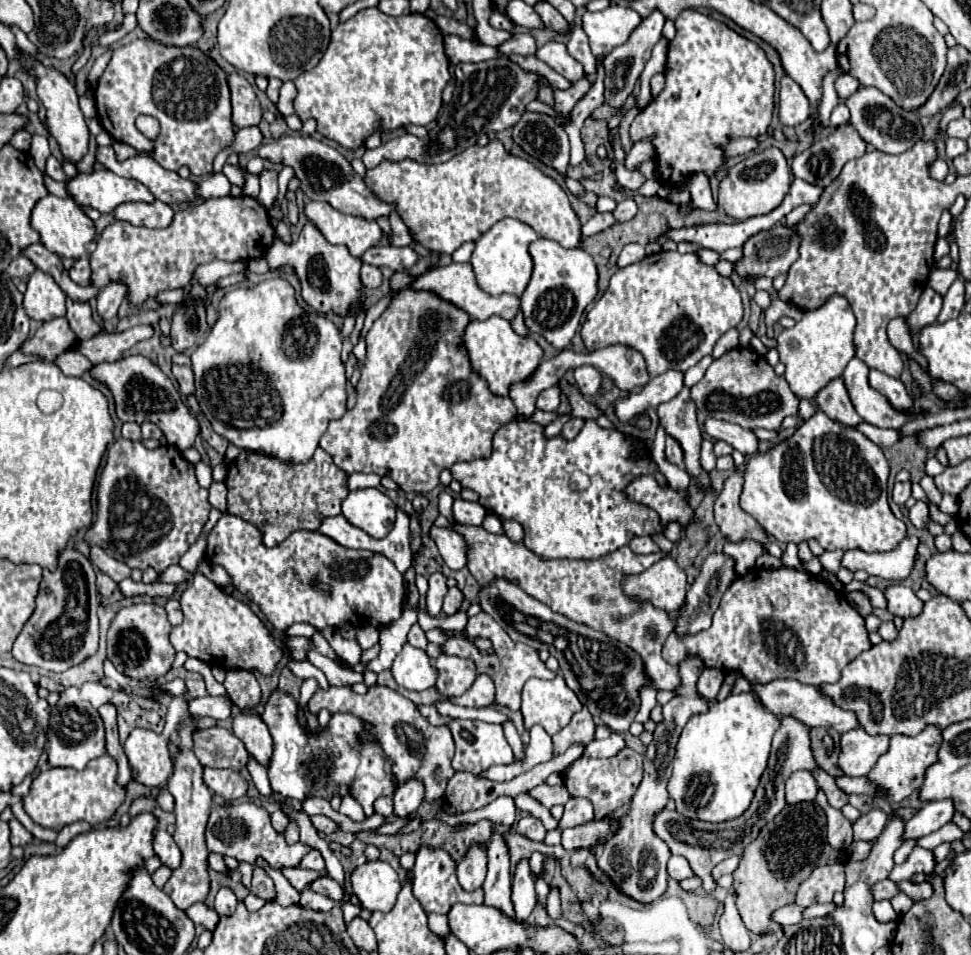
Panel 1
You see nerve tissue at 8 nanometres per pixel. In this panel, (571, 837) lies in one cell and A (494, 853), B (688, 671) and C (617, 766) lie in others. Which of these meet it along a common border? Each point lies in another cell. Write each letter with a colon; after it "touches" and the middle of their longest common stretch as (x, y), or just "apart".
A: apart
B: touches (610, 838)
C: touches (602, 816)

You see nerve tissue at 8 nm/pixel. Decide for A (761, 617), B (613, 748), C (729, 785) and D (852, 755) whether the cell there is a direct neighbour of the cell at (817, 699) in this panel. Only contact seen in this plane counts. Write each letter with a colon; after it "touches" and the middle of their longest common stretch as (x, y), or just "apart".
A: touches (785, 678)
B: apart
C: touches (764, 705)
D: touches (849, 730)

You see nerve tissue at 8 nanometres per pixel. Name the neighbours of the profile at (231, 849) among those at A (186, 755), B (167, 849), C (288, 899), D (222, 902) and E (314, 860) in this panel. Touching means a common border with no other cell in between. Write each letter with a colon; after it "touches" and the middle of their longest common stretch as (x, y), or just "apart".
A: touches (205, 829)
B: apart
C: touches (267, 861)
D: apart
E: touches (303, 857)

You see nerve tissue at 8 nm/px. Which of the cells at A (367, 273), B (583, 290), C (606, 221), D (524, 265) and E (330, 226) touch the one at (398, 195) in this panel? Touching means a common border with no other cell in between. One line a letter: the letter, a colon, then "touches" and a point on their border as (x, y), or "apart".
A: apart
B: touches (558, 242)
C: touches (581, 233)
D: touches (510, 218)
E: apart

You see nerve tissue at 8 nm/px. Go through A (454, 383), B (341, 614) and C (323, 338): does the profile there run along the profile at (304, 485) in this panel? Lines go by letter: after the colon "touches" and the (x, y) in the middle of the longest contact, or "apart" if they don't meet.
A: touches (334, 461)
B: touches (260, 531)
C: touches (308, 459)

